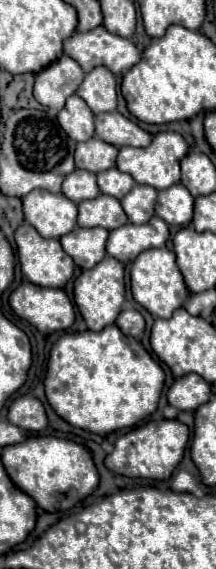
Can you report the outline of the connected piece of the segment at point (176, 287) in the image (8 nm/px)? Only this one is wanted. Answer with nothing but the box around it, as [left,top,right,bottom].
[131,248,189,318]

